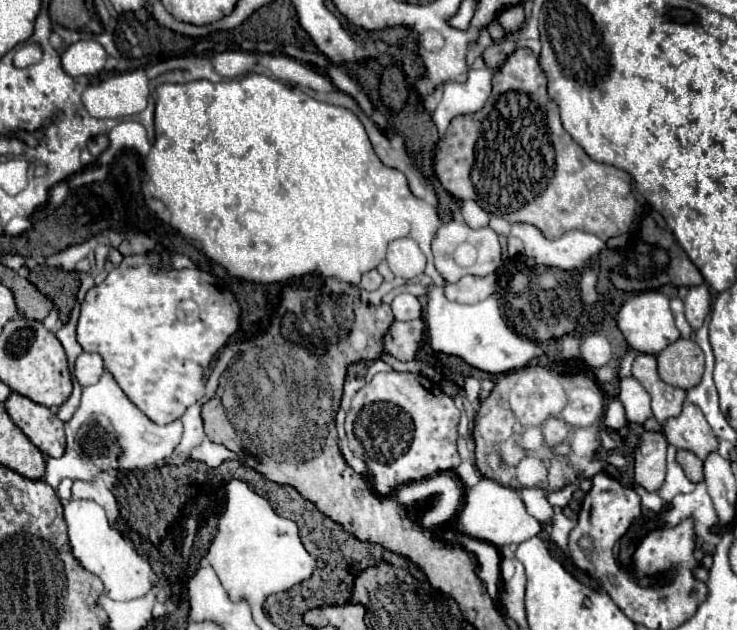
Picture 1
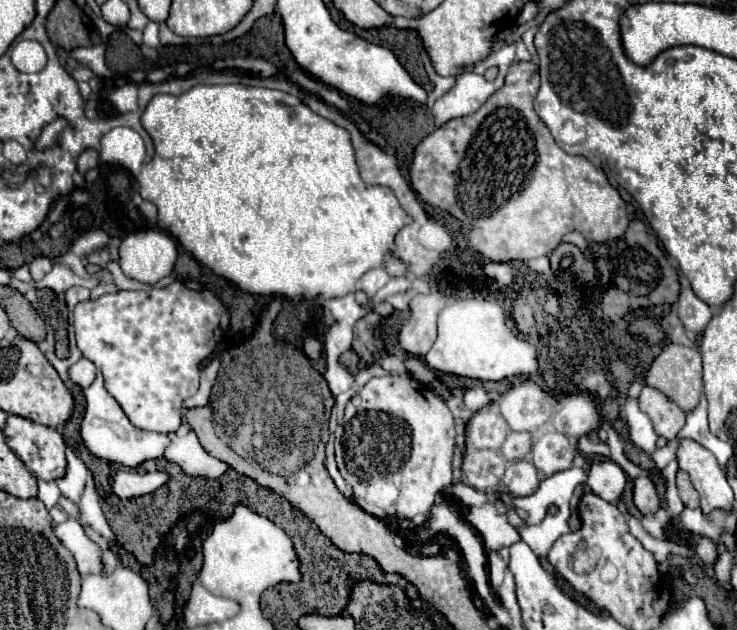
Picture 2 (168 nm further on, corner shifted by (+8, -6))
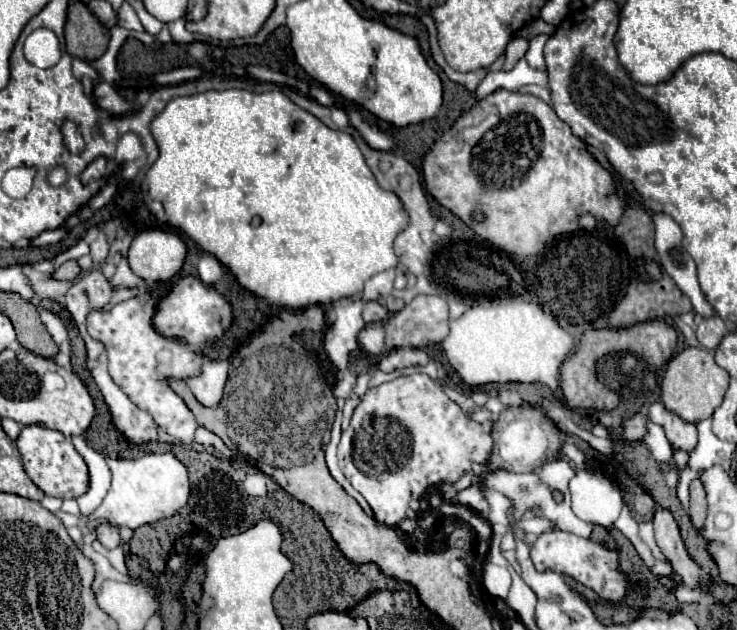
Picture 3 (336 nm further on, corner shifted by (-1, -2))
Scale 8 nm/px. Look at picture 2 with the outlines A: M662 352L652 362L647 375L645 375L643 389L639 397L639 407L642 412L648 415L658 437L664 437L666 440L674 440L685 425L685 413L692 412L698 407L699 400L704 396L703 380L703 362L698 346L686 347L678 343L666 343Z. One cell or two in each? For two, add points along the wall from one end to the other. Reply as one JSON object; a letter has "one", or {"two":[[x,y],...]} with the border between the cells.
{"A":{"two":[[645,385],[650,385],[661,391],[685,412]]}}

